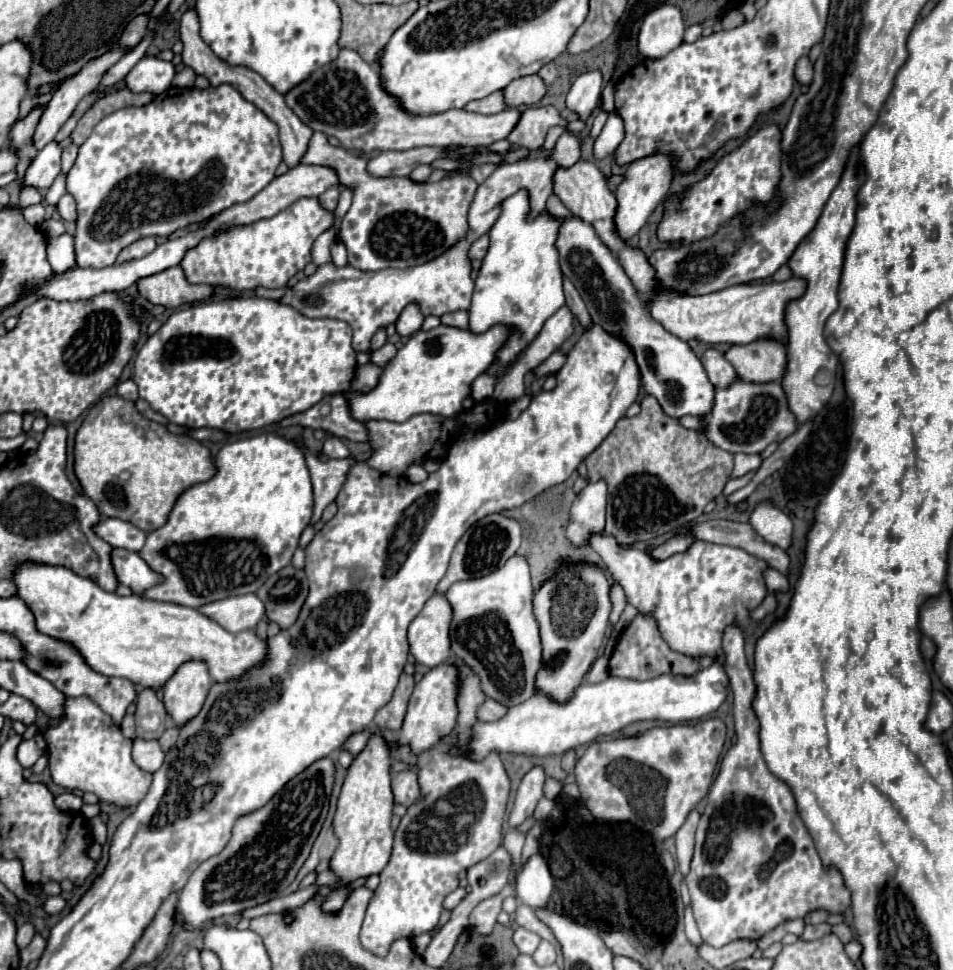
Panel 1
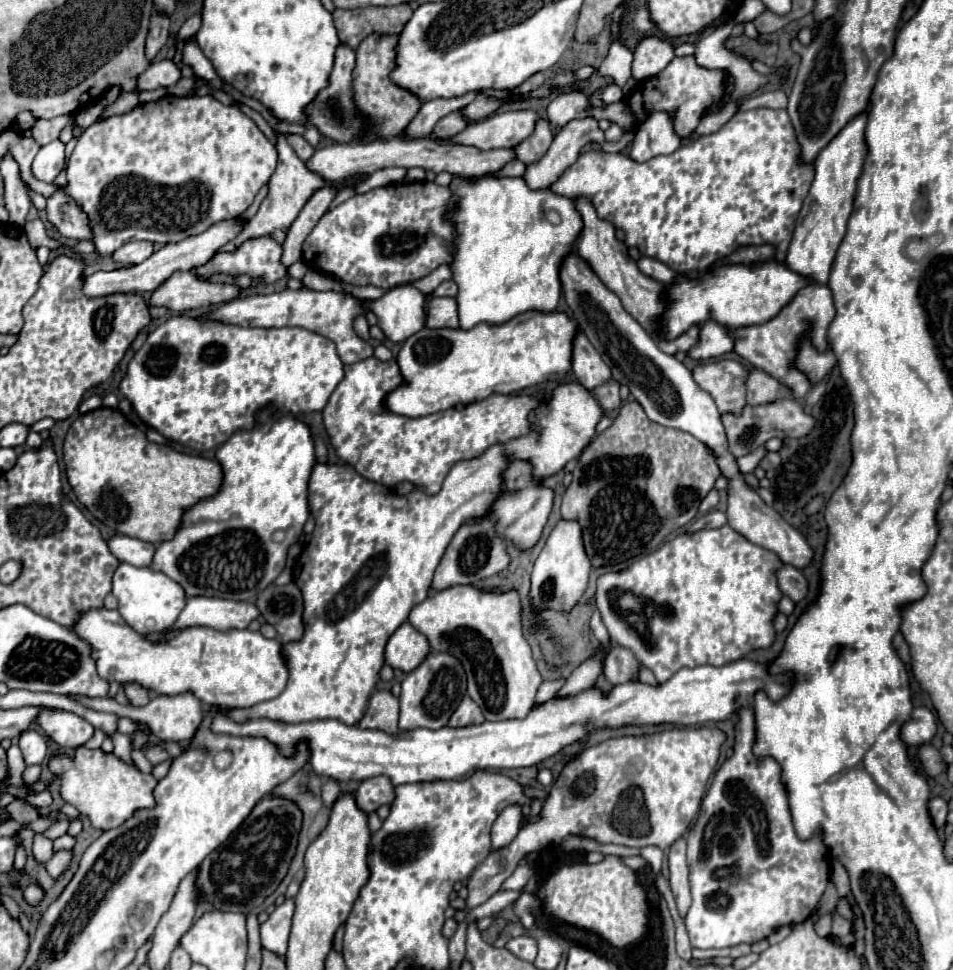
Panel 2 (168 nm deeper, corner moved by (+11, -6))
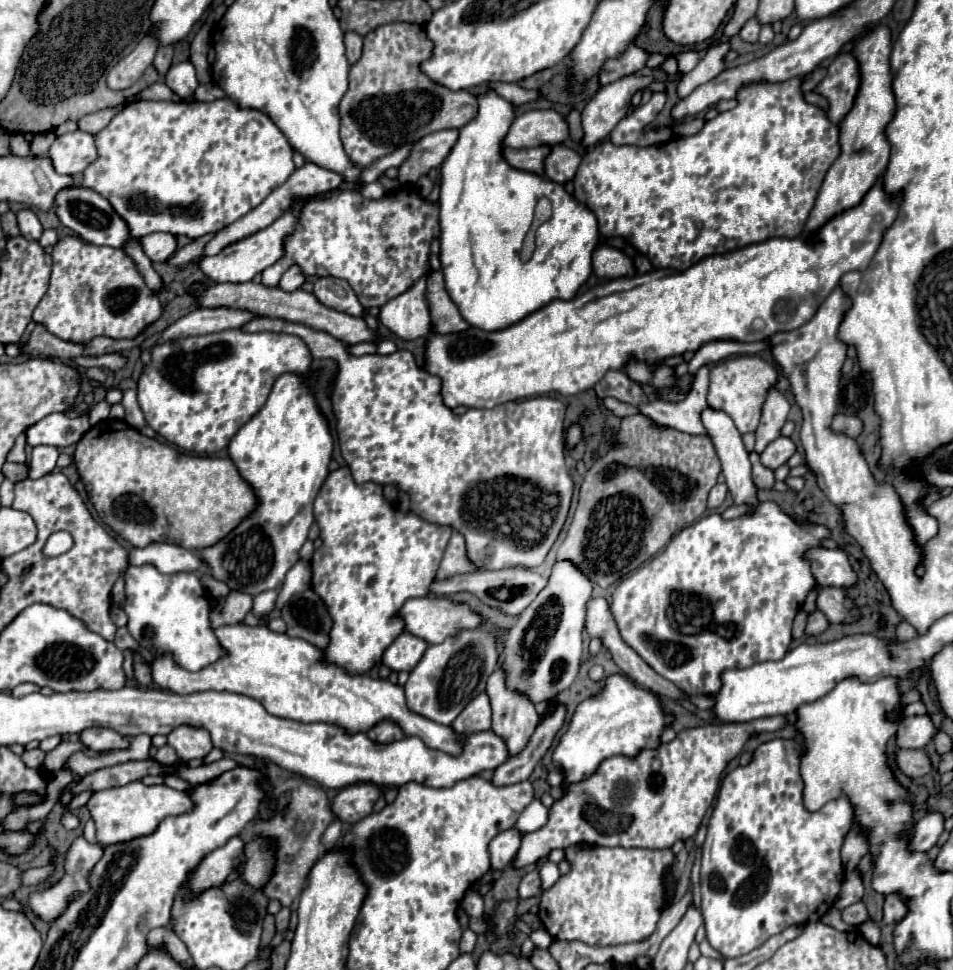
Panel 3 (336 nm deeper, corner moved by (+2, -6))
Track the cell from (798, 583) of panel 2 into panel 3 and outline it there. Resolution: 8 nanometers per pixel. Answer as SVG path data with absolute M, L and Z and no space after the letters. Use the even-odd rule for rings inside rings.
M816 585L816 591L818 591L816 605L830 619L830 623L854 623L860 619L856 605L852 603L844 589Z

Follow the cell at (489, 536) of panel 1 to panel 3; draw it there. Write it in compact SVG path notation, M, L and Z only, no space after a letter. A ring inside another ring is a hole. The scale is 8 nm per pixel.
M454 531L446 545L444 557L438 565L436 579L446 579L448 575L460 575L460 573L468 573L468 571L476 571L476 567L472 567L472 563L468 563L464 537Z

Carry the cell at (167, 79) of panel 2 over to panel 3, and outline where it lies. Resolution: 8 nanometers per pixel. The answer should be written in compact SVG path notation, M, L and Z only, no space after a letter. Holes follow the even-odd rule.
M190 61L172 65L168 75L164 77L164 83L182 99L186 99L188 95L192 95L198 87L198 79L196 79L196 71L194 65Z

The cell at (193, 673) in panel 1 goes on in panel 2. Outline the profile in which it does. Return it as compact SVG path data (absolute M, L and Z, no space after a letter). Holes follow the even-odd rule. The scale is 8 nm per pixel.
M179 693L179 695L159 695L157 699L151 699L145 707L133 707L131 704L123 705L118 703L115 699L111 698L89 698L83 697L81 695L70 695L71 699L79 701L82 705L86 707L91 707L96 711L105 712L105 701L115 701L115 713L120 717L131 717L133 721L143 721L149 725L151 733L161 739L161 741L189 741L201 719L203 719L203 713L205 713L205 705L191 693Z

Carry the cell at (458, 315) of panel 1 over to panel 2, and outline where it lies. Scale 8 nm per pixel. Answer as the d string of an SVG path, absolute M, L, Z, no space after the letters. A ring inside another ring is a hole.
M433 297L429 303L429 315L427 315L427 327L439 329L439 327L459 327L457 317L457 301L453 297Z

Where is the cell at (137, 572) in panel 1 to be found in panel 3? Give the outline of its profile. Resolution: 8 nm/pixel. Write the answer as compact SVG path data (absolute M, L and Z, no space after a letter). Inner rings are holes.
M130 565L124 577L124 611L128 615L126 627L142 649L150 649L156 655L170 653L174 663L186 671L200 671L226 655L226 649L218 643L210 625L210 597L196 573L164 575L152 565Z

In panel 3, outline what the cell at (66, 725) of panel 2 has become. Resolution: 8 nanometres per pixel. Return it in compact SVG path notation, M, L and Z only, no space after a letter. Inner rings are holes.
M98 727L92 731L82 731L80 741L92 751L110 751L110 749L128 749L130 737L120 735L118 731L100 731Z

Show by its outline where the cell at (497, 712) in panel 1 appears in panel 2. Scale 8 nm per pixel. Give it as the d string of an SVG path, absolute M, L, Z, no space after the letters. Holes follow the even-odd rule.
M463 697L463 701L461 701L461 705L455 709L455 713L451 715L451 719L449 719L449 725L451 727L467 727L467 725L479 725L479 723L483 723L485 721L485 717L483 717L483 713L479 711L479 707L477 707L477 703L471 699L471 697Z

